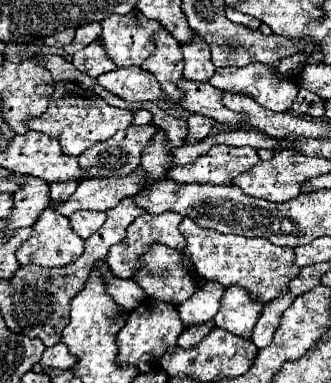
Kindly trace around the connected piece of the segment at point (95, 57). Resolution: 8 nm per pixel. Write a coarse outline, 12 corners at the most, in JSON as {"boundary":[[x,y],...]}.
{"boundary":[[101,42],[75,52],[71,62],[79,72],[97,78],[117,70]]}

